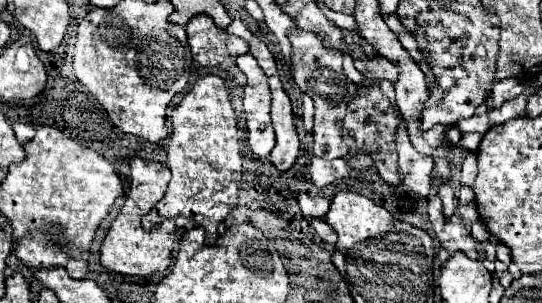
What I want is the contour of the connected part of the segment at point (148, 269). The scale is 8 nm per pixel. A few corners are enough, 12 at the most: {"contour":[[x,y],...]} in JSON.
{"contour":[[162,167],[150,187],[130,187],[102,241],[108,271],[146,277],[172,263],[175,220],[150,230],[142,217],[166,193]]}

